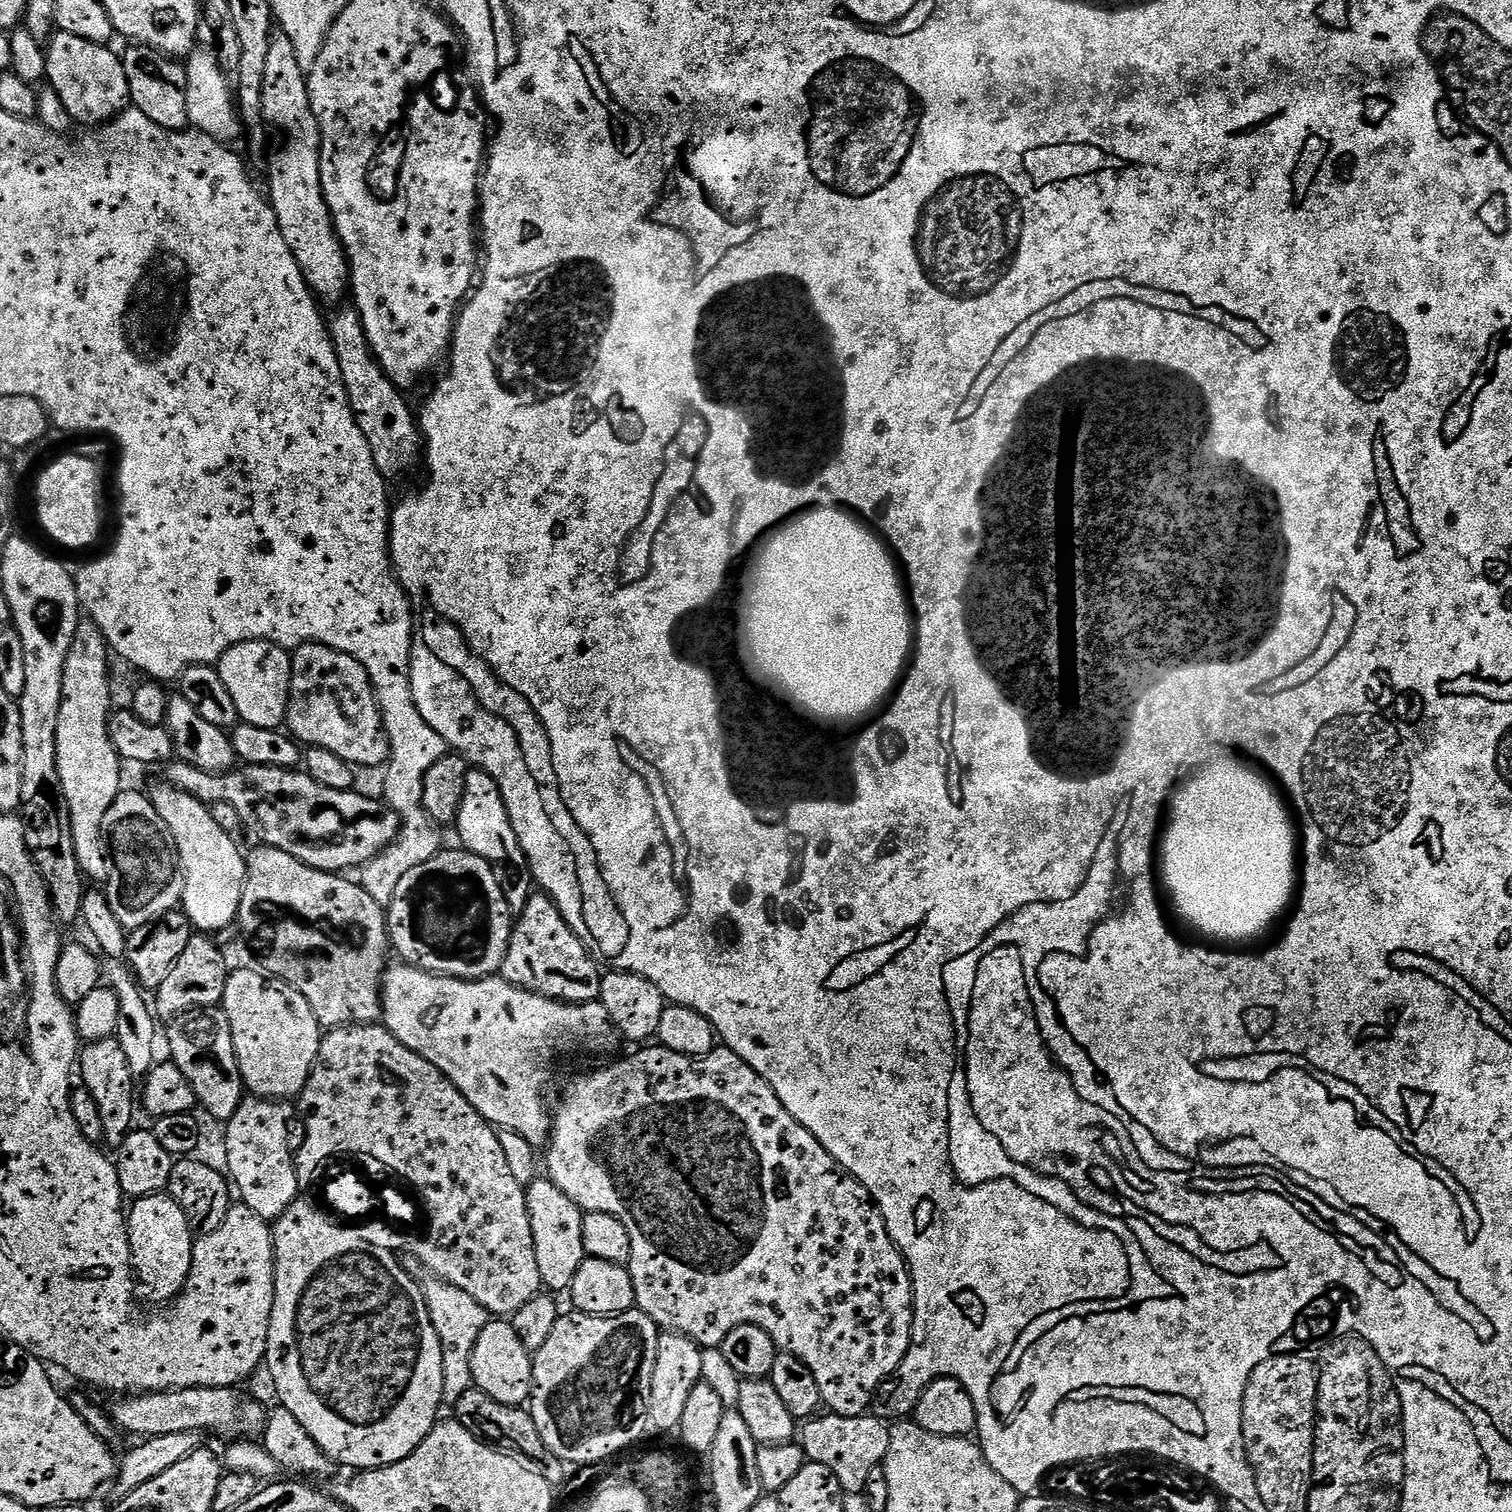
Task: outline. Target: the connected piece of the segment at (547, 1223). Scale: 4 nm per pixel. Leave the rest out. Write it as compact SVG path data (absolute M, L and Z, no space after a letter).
M537 1178L527 1185L526 1191L530 1230L534 1234L534 1254L538 1258L541 1285L552 1294L567 1293L574 1282L574 1274L578 1274L578 1266L582 1266L586 1258L582 1246L584 1213L580 1211L575 1202L566 1198L566 1194L553 1180Z

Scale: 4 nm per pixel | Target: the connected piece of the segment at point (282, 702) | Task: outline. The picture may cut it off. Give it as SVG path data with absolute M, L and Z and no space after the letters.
M265 640L238 642L238 646L230 646L226 654L220 656L218 671L222 686L230 690L230 698L234 698L234 706L238 706L243 723L275 729L285 723L292 677L289 649Z

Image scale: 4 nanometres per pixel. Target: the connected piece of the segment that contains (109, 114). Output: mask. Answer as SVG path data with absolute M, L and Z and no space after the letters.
M57 31L46 45L46 80L62 98L62 106L70 110L73 121L80 126L106 124L129 107L128 79L124 61L112 53L111 47L86 42L74 34Z

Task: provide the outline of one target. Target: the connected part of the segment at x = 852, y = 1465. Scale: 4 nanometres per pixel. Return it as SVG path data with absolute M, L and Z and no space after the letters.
M820 1414L803 1425L798 1443L811 1463L826 1466L833 1472L834 1478L838 1478L845 1493L860 1494L866 1486L866 1478L870 1478L870 1470L883 1465L884 1455L888 1453L890 1446L888 1430L889 1425L885 1421L871 1414L862 1416Z

